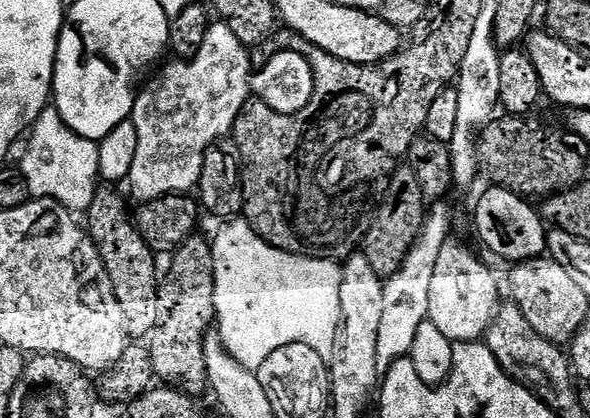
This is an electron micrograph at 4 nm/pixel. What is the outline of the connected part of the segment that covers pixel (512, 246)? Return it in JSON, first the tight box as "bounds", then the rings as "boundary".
{"bounds":[475,185,548,264],"boundary":[[[492,185],[491,190],[487,190],[479,198],[479,203],[475,206],[475,230],[479,233],[479,238],[496,254],[499,258],[504,258],[507,264],[524,262],[530,258],[538,258],[546,251],[548,227],[545,225],[540,211],[535,210],[528,199],[507,190],[503,186]]]}

